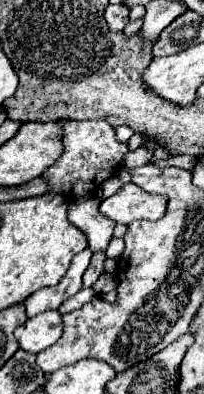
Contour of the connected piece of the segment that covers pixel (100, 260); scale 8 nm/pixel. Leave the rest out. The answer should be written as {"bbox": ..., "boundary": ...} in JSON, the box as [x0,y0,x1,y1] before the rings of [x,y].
{"bbox":[84,252,106,288],"boundary":[[[100,252],[100,256],[96,256],[96,254],[92,256],[90,266],[84,272],[84,288],[90,288],[98,280],[98,276],[104,270],[104,260],[106,260],[106,252]]]}

